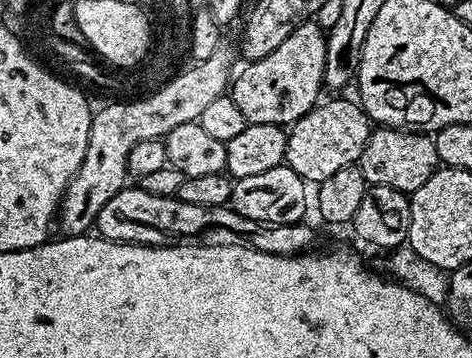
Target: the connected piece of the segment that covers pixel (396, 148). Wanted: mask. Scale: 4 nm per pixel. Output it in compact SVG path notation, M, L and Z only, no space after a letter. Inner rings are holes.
M374 127L367 138L359 167L366 185L395 186L395 190L412 194L439 167L433 136L424 132L406 132L403 128Z

